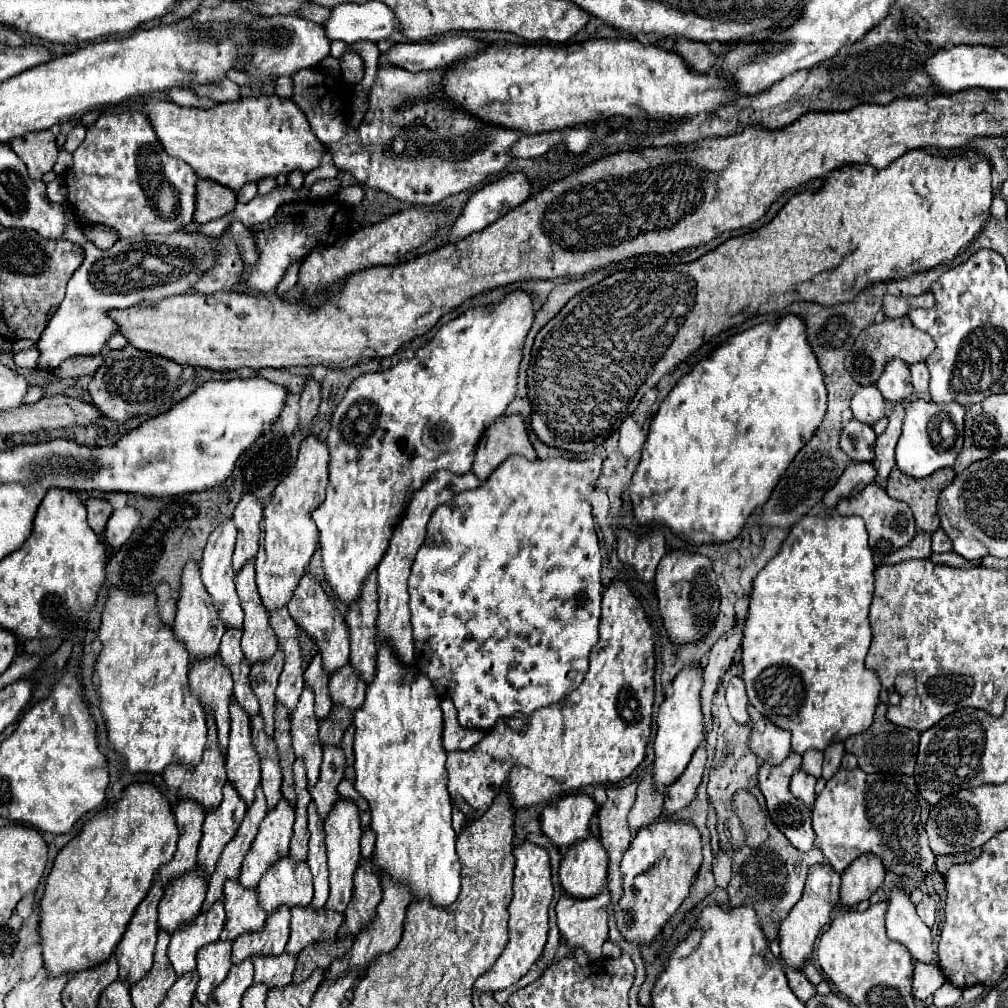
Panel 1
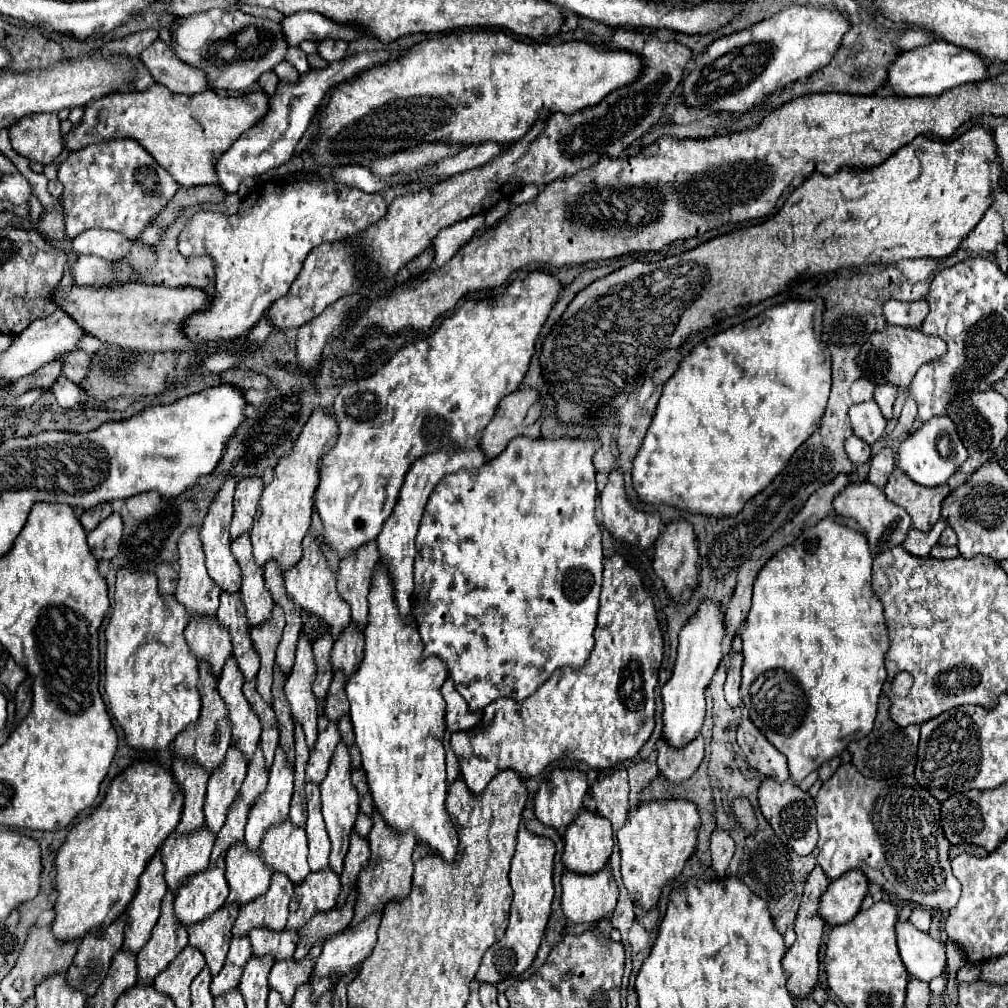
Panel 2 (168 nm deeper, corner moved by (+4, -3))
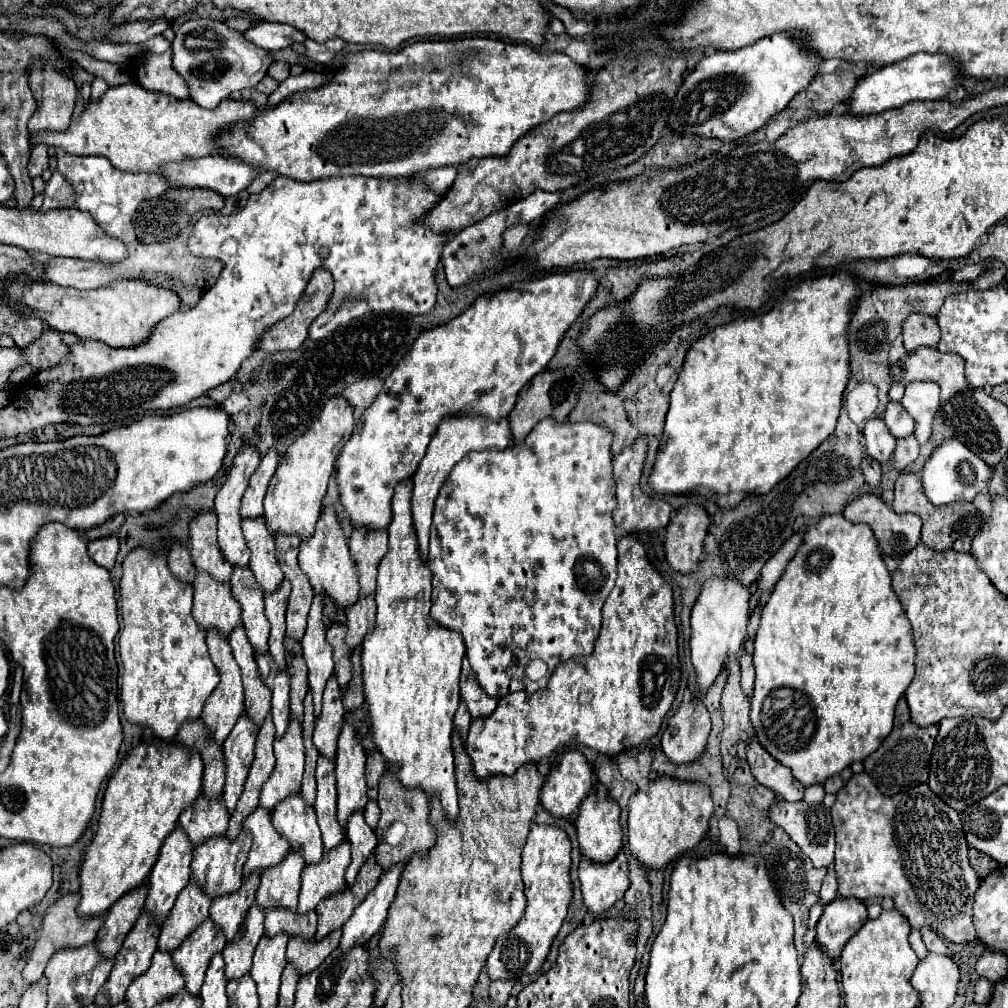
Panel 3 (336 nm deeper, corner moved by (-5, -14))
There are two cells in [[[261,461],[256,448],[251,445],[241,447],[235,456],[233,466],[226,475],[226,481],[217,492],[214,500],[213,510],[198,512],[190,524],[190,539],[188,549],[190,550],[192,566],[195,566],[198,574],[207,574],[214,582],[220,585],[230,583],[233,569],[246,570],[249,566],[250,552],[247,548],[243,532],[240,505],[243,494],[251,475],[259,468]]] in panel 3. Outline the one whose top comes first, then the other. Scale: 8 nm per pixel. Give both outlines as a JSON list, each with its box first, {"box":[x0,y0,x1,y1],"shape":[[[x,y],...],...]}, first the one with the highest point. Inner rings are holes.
[{"box":[213,445,260,570],"shape":[[[251,445],[241,447],[241,450],[235,456],[233,466],[231,466],[230,471],[226,475],[226,481],[223,482],[223,486],[217,492],[214,500],[213,512],[215,512],[218,520],[217,544],[219,550],[222,551],[225,561],[228,561],[231,567],[240,570],[246,570],[250,561],[250,552],[242,532],[240,505],[243,500],[243,494],[245,494],[245,490],[249,486],[250,477],[259,468],[260,463],[260,456],[257,454],[256,448]]]},{"box":[190,510,234,585],"shape":[[[213,510],[198,512],[190,524],[190,550],[192,566],[198,574],[207,574],[220,585],[230,583],[234,567],[225,561],[217,544],[218,520]]]}]

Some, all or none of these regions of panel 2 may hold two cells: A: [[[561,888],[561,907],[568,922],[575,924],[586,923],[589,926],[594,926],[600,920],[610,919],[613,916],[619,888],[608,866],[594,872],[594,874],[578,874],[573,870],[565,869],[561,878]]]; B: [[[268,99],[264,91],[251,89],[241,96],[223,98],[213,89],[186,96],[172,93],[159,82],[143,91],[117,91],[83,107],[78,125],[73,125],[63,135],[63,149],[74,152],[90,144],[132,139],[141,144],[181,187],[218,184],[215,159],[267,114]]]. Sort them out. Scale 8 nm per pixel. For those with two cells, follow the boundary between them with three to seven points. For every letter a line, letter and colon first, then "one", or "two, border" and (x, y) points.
A: one
B: one

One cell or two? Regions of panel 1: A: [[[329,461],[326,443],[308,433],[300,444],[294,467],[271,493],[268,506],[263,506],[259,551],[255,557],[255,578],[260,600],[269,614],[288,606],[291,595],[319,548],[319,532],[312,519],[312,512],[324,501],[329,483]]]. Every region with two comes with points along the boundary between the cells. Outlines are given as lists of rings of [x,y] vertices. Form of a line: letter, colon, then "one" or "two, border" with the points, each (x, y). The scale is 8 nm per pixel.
A: one

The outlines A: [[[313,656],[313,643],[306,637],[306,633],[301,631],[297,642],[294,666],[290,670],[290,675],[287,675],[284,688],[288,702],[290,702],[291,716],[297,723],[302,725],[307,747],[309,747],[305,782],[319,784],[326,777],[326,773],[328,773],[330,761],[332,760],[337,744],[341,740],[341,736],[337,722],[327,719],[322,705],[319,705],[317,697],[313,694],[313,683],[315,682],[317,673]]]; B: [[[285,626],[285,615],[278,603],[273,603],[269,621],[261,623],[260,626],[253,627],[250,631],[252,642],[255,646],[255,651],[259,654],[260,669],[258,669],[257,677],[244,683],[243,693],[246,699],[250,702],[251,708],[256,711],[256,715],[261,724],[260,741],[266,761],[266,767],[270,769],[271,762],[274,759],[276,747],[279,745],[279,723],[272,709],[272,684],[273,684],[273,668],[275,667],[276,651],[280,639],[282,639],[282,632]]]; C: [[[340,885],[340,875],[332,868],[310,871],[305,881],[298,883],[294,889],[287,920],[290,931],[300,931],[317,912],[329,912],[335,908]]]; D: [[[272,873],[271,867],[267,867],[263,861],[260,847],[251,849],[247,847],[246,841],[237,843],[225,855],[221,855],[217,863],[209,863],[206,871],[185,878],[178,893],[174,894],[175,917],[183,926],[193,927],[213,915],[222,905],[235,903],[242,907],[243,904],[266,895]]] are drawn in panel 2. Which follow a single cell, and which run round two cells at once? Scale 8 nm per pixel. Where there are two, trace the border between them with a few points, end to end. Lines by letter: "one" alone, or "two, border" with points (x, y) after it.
A: two, border (319, 705), (316, 708), (317, 736), (312, 749), (309, 751)
B: two, border (257, 677), (257, 692), (270, 703)
C: one
D: two, border (225, 855), (224, 876), (228, 886), (228, 895), (225, 903)

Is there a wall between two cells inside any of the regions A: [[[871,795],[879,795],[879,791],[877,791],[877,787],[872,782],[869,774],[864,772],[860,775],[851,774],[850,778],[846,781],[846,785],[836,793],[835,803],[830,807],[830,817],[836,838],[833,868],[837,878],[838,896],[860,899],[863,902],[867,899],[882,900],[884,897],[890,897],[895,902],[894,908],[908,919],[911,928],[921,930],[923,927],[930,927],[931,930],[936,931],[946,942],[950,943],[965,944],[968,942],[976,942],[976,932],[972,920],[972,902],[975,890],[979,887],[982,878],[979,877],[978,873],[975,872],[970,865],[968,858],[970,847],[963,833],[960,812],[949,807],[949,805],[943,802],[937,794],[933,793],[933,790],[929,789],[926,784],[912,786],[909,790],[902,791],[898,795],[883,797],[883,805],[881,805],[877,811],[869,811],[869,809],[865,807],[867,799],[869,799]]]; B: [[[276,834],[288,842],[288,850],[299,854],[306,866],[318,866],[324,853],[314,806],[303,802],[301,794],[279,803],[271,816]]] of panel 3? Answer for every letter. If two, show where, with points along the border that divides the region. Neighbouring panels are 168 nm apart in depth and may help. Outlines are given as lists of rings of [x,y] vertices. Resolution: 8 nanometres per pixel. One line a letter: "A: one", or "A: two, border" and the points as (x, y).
A: one
B: one

